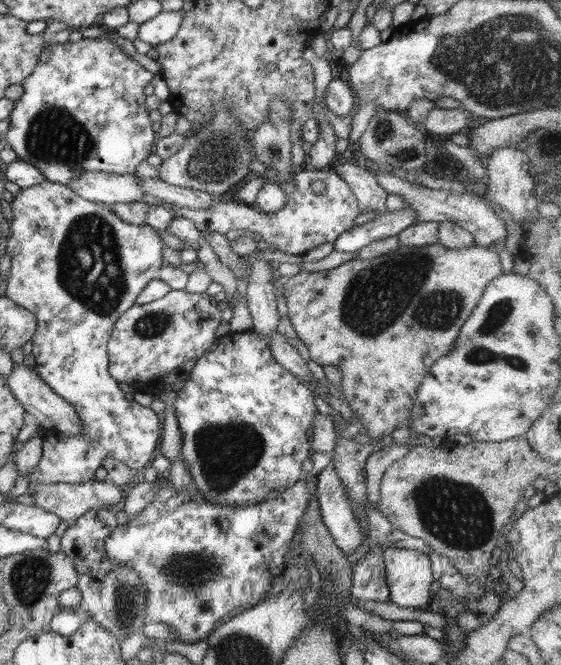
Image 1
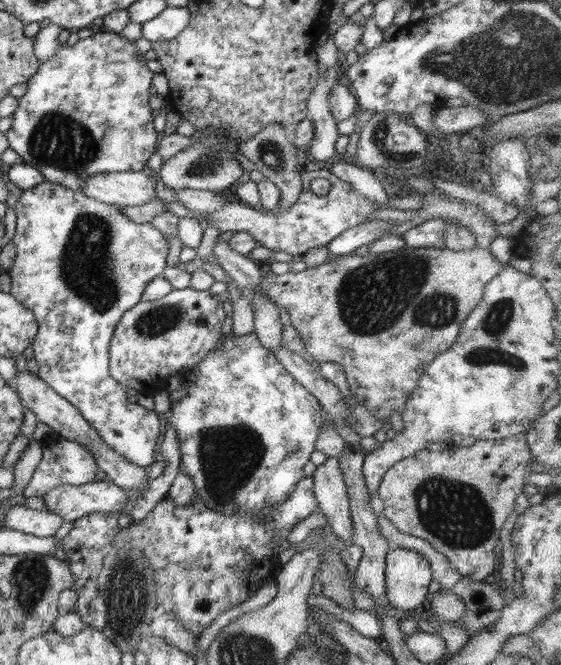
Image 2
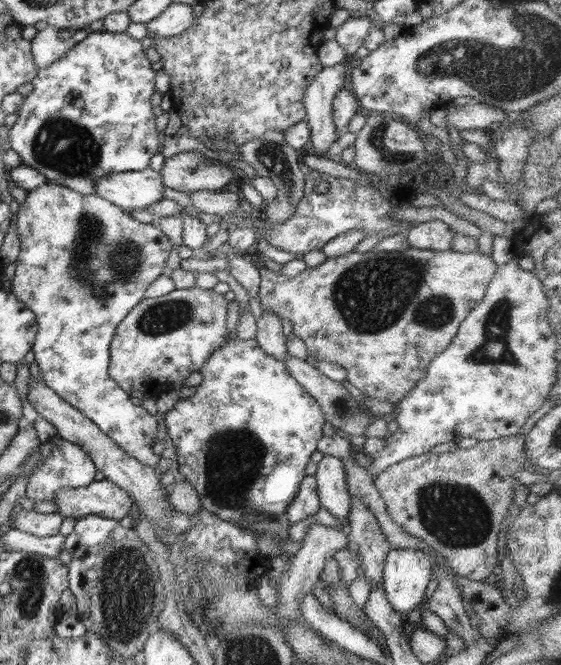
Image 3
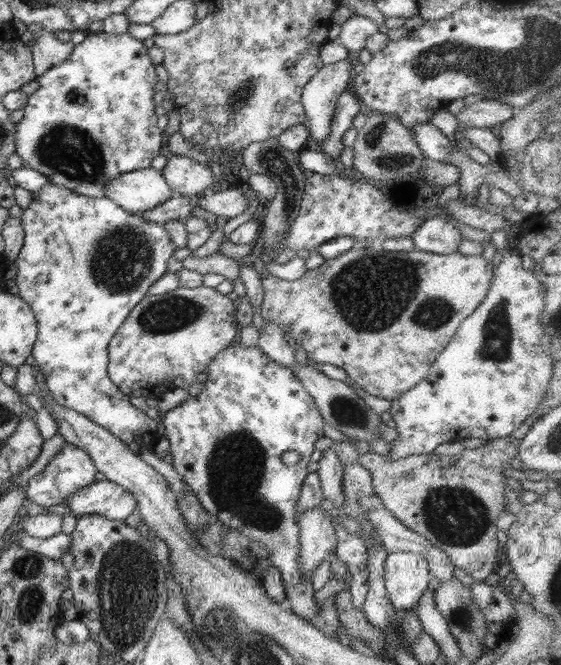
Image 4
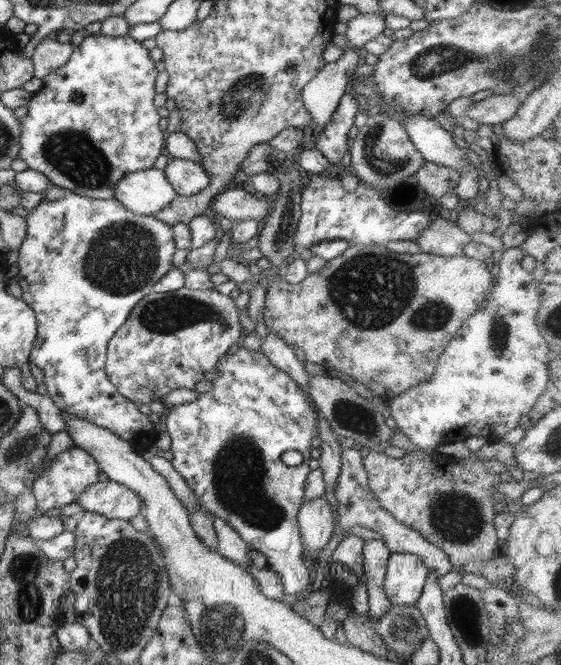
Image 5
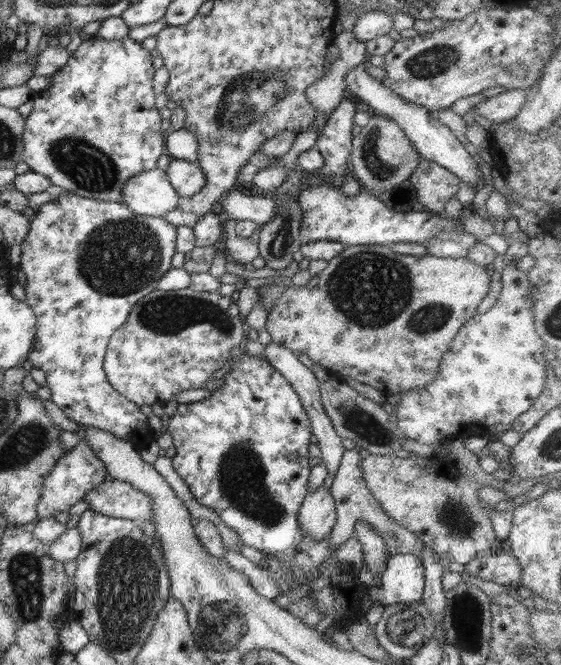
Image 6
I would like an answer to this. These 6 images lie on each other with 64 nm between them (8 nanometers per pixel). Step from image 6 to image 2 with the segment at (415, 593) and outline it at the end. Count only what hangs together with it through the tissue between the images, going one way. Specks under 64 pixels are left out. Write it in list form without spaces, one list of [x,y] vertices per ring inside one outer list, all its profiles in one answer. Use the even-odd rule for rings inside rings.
[[[392,547],[385,560],[386,596],[392,607],[405,613],[414,612],[426,605],[428,585],[432,582],[433,572],[429,560],[414,550]]]

